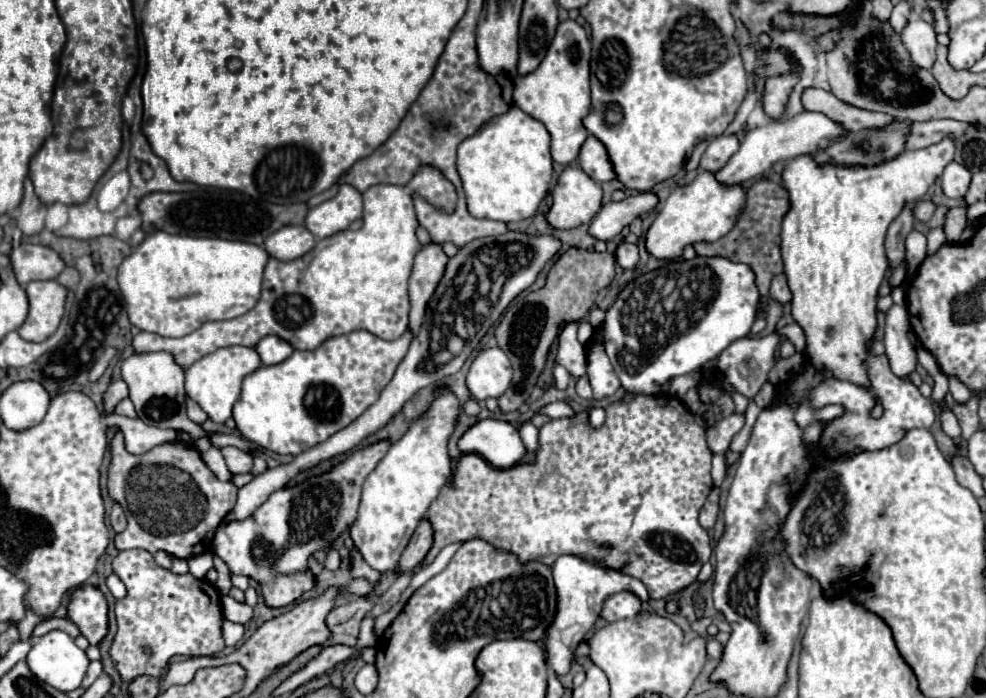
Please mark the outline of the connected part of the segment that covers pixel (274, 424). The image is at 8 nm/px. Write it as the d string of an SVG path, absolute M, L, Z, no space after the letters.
M351 331L327 339L313 351L295 351L283 363L259 367L243 379L241 397L233 407L237 431L277 455L299 455L315 447L379 399L409 343L409 331L397 341L383 341L369 331Z

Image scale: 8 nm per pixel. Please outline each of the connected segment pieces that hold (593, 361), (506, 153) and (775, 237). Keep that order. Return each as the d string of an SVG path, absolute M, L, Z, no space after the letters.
M603 325L595 327L591 341L587 343L587 377L593 389L593 399L605 399L613 395L621 385L603 349Z
M517 105L465 139L457 149L457 171L463 181L469 213L479 219L505 223L533 217L553 177L549 141L551 135L545 125L523 113Z
M761 179L747 189L747 205L739 221L735 223L735 227L723 239L717 239L715 243L695 243L693 247L697 255L705 255L705 257L721 255L731 261L741 261L741 263L751 265L757 275L757 287L761 289L763 295L767 295L773 275L783 273L779 235L781 235L781 219L785 217L787 211L789 211L789 195L785 187L769 179Z

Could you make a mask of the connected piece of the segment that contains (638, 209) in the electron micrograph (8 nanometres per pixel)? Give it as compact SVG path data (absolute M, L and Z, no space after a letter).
M653 193L629 195L623 201L619 201L619 205L613 201L605 203L591 221L589 235L595 239L609 241L615 235L619 235L635 217L655 209L655 205L657 205L657 195Z

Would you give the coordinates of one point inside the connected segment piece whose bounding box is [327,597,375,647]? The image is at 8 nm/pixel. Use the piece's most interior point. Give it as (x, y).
(344, 622)

